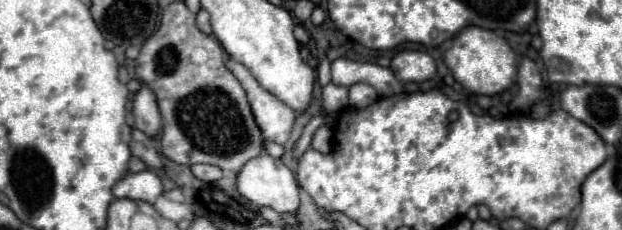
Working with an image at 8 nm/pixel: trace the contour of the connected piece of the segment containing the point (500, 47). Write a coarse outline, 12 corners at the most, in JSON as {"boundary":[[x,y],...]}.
{"boundary":[[467,27],[445,51],[457,83],[499,95],[517,79],[503,37]]}

